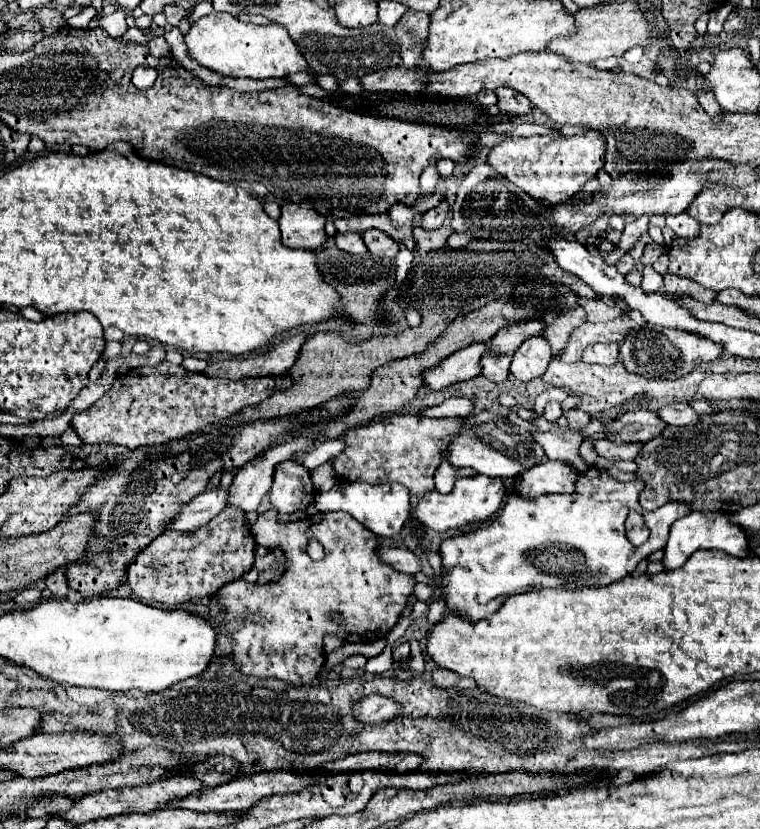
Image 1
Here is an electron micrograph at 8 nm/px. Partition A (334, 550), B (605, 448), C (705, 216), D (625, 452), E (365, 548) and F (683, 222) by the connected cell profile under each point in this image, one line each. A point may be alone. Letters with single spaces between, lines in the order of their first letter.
A E
B D
C
F

